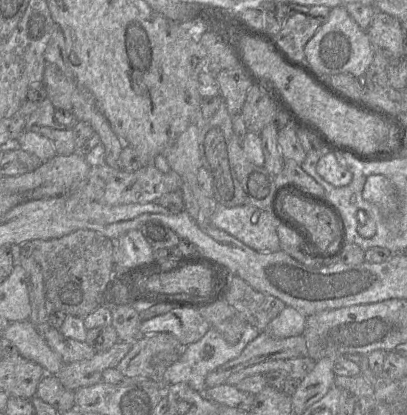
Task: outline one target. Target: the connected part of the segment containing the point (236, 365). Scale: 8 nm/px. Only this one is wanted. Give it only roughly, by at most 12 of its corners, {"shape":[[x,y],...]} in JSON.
{"shape":[[261,332],[241,354],[210,372],[206,388],[257,363],[306,355],[302,335]]}

